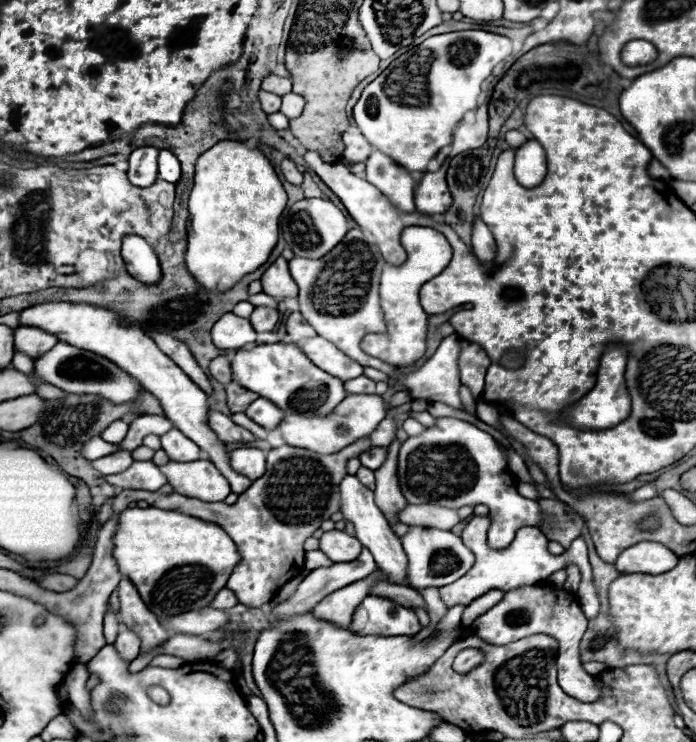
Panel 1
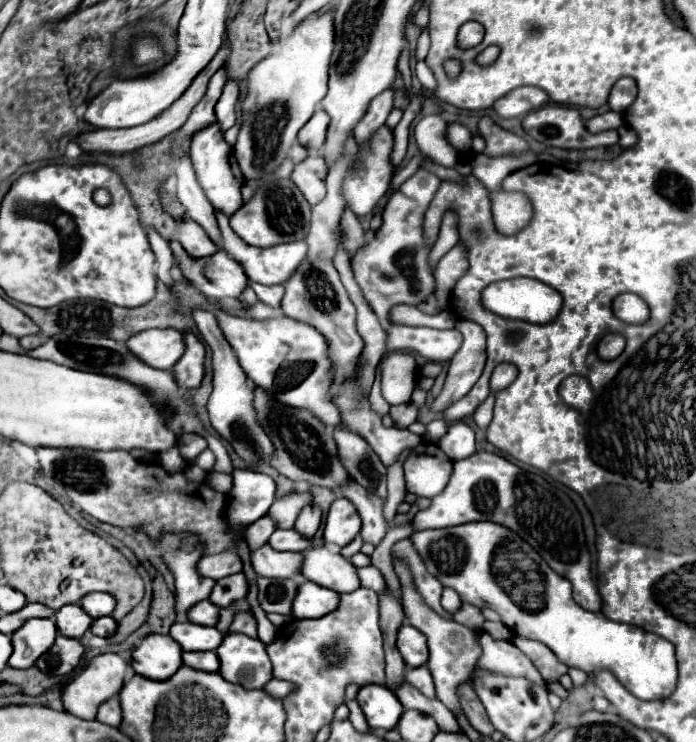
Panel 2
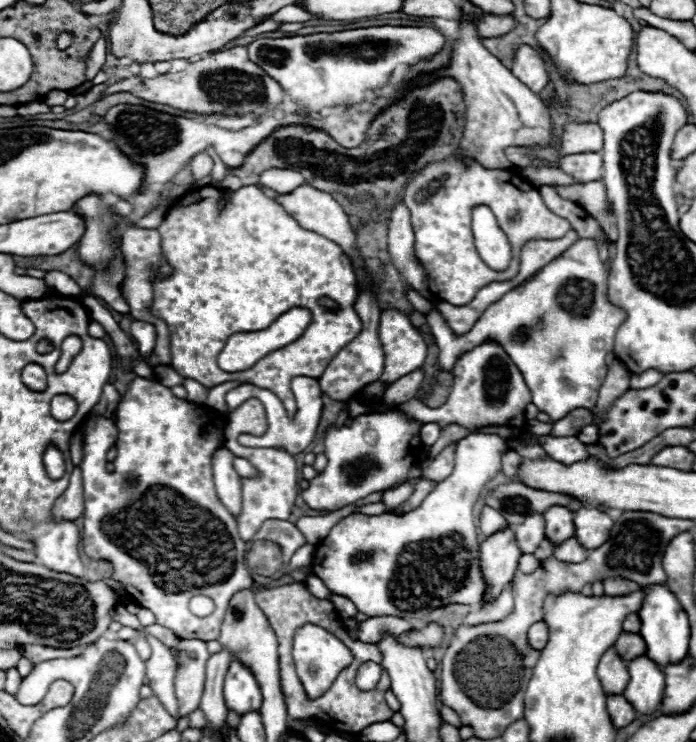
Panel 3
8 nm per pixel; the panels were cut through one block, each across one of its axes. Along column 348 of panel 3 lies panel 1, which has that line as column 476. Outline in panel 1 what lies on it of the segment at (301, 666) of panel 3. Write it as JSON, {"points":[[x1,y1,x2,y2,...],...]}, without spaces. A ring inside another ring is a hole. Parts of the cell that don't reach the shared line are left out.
{"points":[[466,648,466,650,462,650,462,652,456,656,453,668,458,673,466,673,474,668,478,662,482,662,482,660,484,660,482,652,478,652,478,650,474,650,474,648]]}

